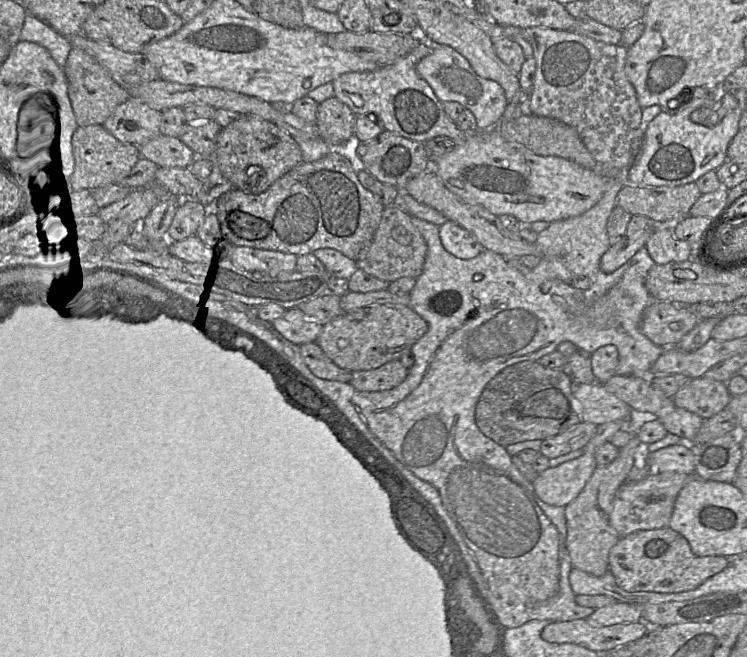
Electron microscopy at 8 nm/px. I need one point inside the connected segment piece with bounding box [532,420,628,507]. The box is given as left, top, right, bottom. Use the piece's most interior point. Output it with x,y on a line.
557,486

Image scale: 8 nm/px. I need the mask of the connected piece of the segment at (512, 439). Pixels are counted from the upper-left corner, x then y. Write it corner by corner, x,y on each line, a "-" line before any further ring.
523,361
509,366
492,378
476,404
475,421
480,431
503,447
526,441
545,440
580,423
578,402
573,396
574,383
562,369
545,368
538,361

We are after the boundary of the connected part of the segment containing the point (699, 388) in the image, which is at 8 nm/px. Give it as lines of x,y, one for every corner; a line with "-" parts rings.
711,378
689,379
673,397
674,405
708,419
722,411
730,402
726,383

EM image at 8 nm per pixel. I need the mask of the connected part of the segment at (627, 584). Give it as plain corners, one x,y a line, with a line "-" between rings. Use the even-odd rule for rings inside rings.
667,526
620,537
609,553
608,570
627,592
679,593
697,588
729,563
725,556
695,555
687,539

